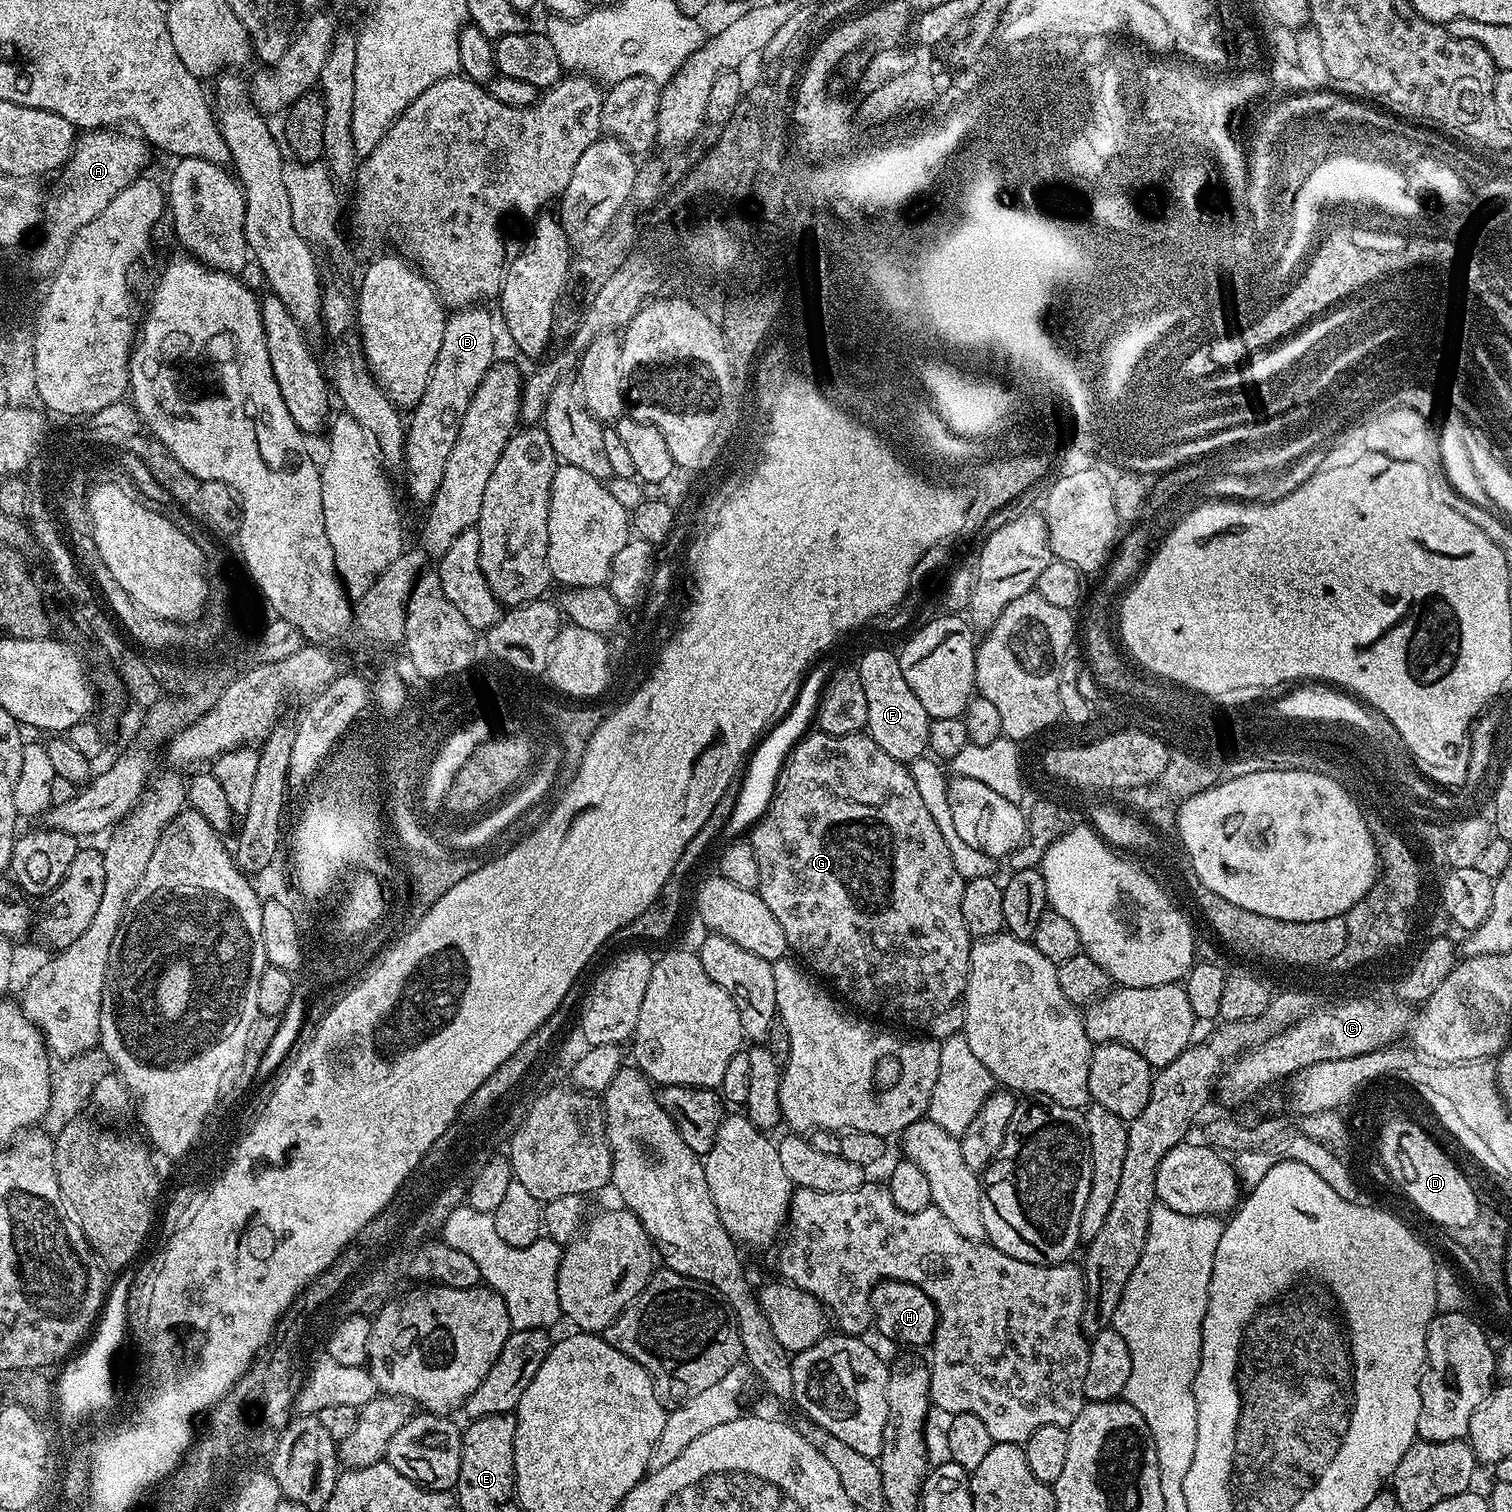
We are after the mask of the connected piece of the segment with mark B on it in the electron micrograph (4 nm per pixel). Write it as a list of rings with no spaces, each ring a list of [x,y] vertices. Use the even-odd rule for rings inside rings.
[[[487,307],[462,308],[445,319],[442,346],[434,361],[430,382],[426,382],[422,398],[418,398],[406,420],[402,473],[408,483],[409,498],[421,506],[431,504],[438,494],[442,474],[446,471],[446,458],[450,458],[450,450],[454,450],[466,406],[470,406],[474,390],[478,390],[482,378],[497,359],[496,328],[492,325],[491,314],[484,308]]]

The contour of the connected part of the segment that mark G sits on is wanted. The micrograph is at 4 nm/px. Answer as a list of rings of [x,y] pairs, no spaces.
[[[819,730],[809,731],[786,757],[774,786],[772,801],[764,816],[752,825],[750,839],[758,857],[758,891],[762,902],[766,902],[766,906],[770,906],[770,914],[778,918],[778,926],[782,926],[782,934],[786,934],[789,949],[797,952],[795,955],[817,977],[825,976],[837,993],[844,992],[843,999],[853,1009],[881,1021],[893,1020],[896,1024],[917,1028],[920,1031],[917,1033],[927,1034],[937,1042],[943,1042],[963,1029],[964,991],[968,985],[970,950],[974,943],[974,937],[966,930],[966,922],[962,918],[962,890],[966,881],[962,874],[958,874],[954,858],[950,858],[950,846],[946,846],[946,838],[942,838],[938,822],[934,822],[930,810],[926,810],[922,803],[922,794],[918,794],[918,786],[914,786],[912,769],[905,761],[890,758],[890,754],[886,754],[873,737],[864,732],[835,736]]]

